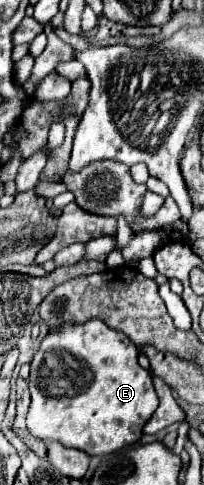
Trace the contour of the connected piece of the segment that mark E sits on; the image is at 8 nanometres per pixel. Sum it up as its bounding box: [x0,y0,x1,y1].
[26,320,158,456]

